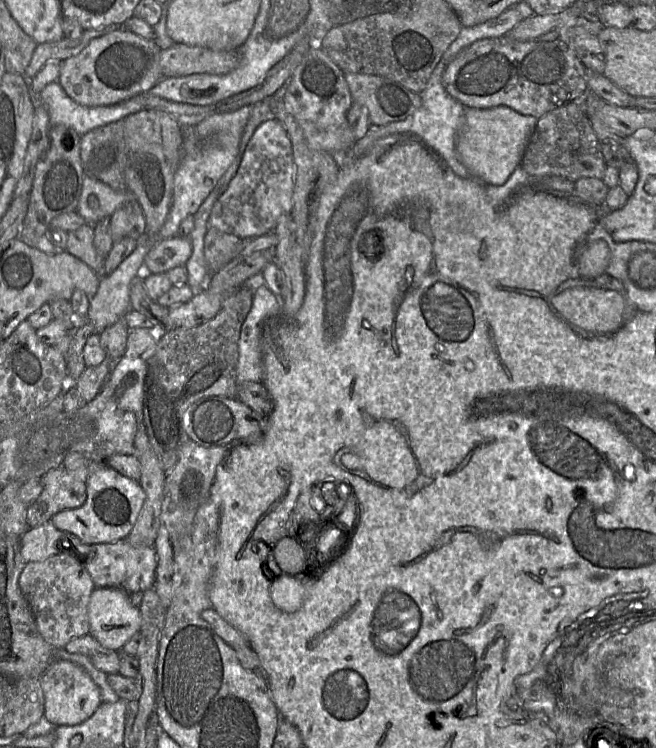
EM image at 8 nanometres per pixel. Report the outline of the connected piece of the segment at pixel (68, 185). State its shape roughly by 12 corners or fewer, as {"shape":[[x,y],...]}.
{"shape":[[51,126],[19,232],[35,247],[54,217],[77,211],[80,136]]}

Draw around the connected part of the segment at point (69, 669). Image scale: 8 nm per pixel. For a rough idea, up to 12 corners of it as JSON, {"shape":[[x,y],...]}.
{"shape":[[51,661],[40,677],[44,716],[82,723],[102,703],[83,667]]}

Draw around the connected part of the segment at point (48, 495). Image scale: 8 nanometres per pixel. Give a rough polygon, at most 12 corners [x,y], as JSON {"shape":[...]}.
{"shape":[[87,466],[50,469],[28,506],[29,529],[86,499]]}

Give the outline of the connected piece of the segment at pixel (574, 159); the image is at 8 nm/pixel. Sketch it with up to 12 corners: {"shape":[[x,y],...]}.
{"shape":[[582,99],[538,119],[521,165],[533,178],[602,180]]}

